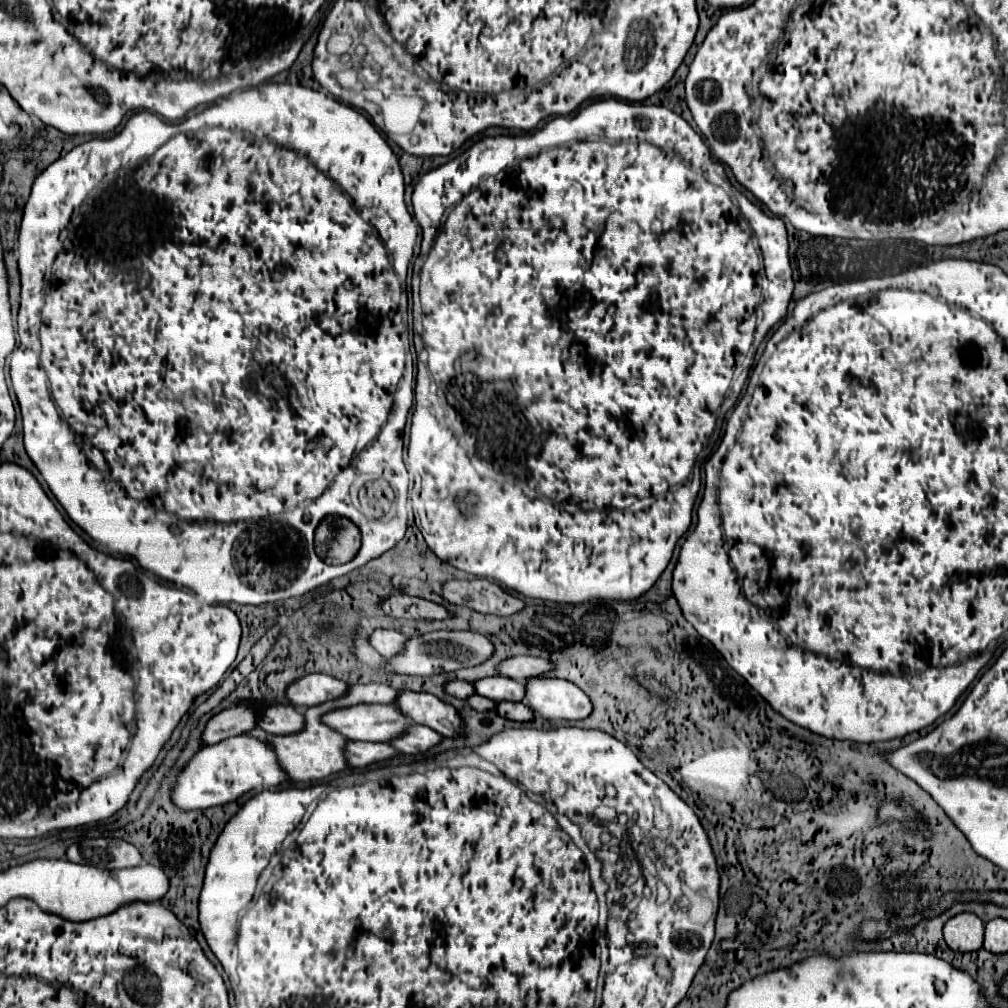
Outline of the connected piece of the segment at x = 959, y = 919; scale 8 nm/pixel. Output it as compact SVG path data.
M971 912L953 916L943 932L947 946L955 952L975 952L983 946L983 922Z

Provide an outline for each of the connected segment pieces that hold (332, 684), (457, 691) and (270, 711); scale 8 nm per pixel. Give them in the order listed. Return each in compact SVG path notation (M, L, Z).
M309 674L303 676L301 680L295 680L289 688L287 688L287 698L303 708L303 706L317 706L323 704L325 700L333 700L339 698L347 692L349 684L327 676L327 674Z
M453 680L447 684L447 692L453 694L455 698L469 698L475 694L475 688L471 682L461 682L461 680Z
M269 706L265 712L261 712L259 728L265 730L267 734L273 736L287 736L287 734L297 734L305 728L305 718L299 714L295 706Z

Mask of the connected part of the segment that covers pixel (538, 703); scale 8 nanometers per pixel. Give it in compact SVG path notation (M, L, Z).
M529 678L525 686L525 702L547 720L583 720L593 710L589 696L567 680Z

